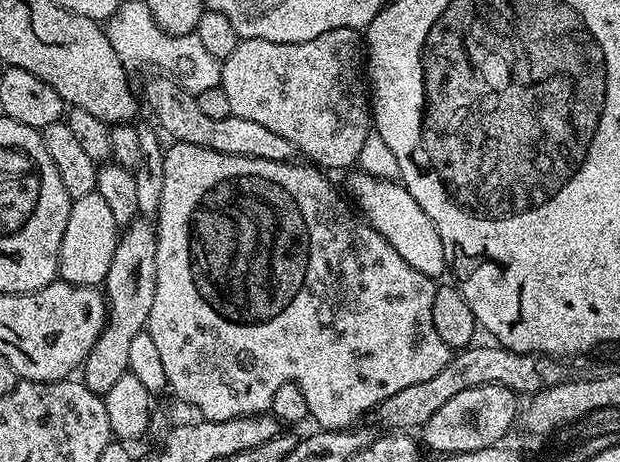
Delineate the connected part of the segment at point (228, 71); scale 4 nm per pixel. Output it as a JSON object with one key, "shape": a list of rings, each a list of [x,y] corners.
{"shape":[[[337,28],[333,32],[325,32],[313,40],[305,40],[304,42],[270,42],[260,38],[244,38],[237,44],[237,48],[233,48],[231,55],[222,59],[221,65],[221,85],[225,96],[229,96],[229,108],[232,114],[245,120],[254,120],[257,124],[263,125],[264,128],[277,132],[277,136],[281,136],[284,140],[289,140],[289,144],[293,144],[296,151],[308,163],[314,164],[324,171],[332,172],[331,170],[347,169],[347,171],[350,171],[358,163],[365,138],[373,131],[369,86],[365,81],[365,38],[360,31],[350,30],[349,28]]]}

